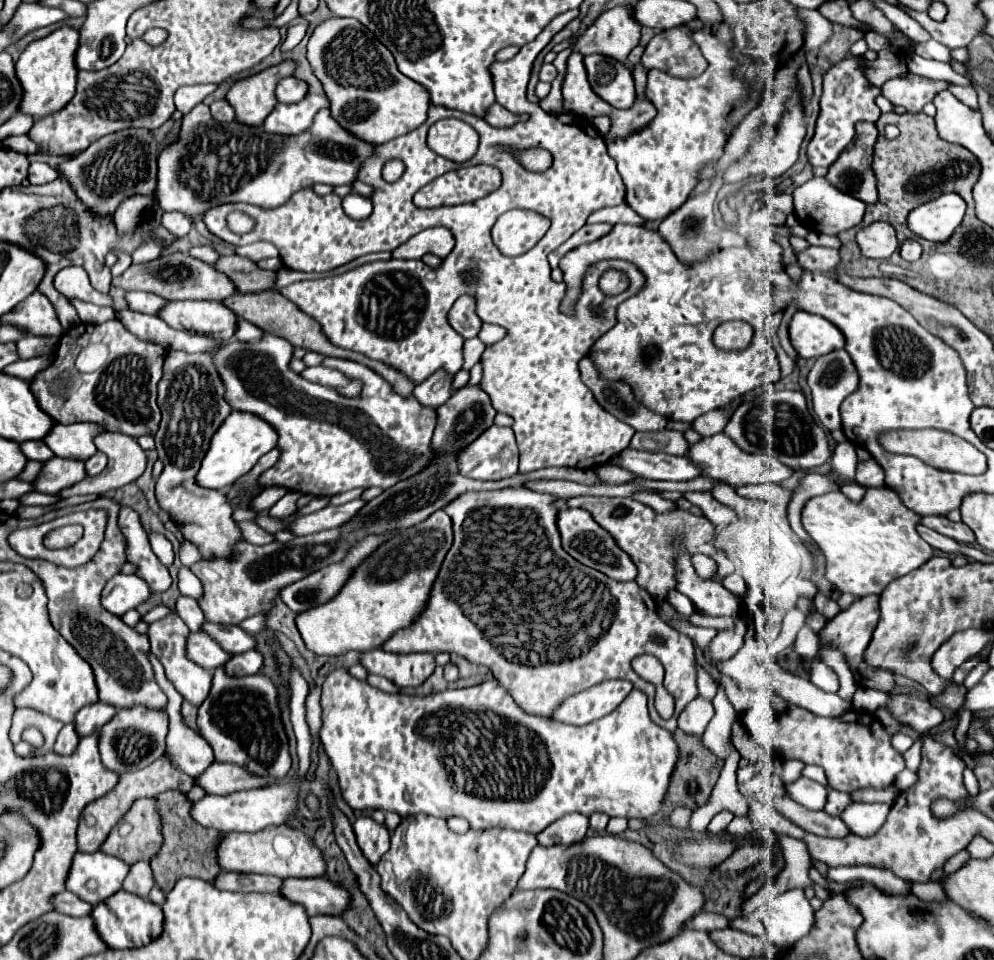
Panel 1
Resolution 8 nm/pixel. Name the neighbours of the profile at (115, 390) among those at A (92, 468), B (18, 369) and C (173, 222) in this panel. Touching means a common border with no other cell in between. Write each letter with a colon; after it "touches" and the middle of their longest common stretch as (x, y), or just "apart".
A: apart
B: touches (43, 369)
C: apart

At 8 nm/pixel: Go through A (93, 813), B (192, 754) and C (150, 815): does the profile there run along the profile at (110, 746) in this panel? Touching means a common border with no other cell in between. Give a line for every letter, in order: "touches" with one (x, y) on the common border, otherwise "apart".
A: touches (143, 768)
B: touches (167, 732)
C: apart

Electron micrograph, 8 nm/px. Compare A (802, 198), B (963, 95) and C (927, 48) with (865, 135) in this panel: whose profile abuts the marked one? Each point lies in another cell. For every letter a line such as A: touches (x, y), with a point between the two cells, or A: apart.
A: touches (843, 192)
B: apart
C: apart

